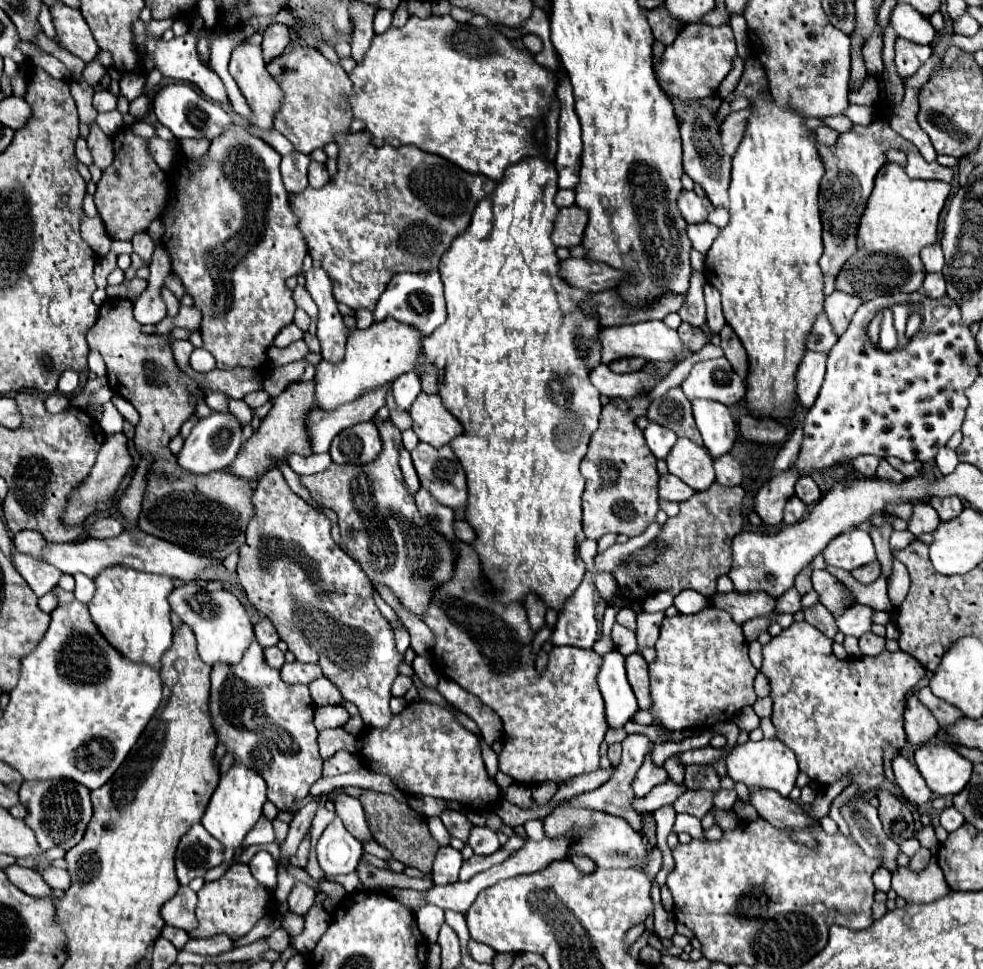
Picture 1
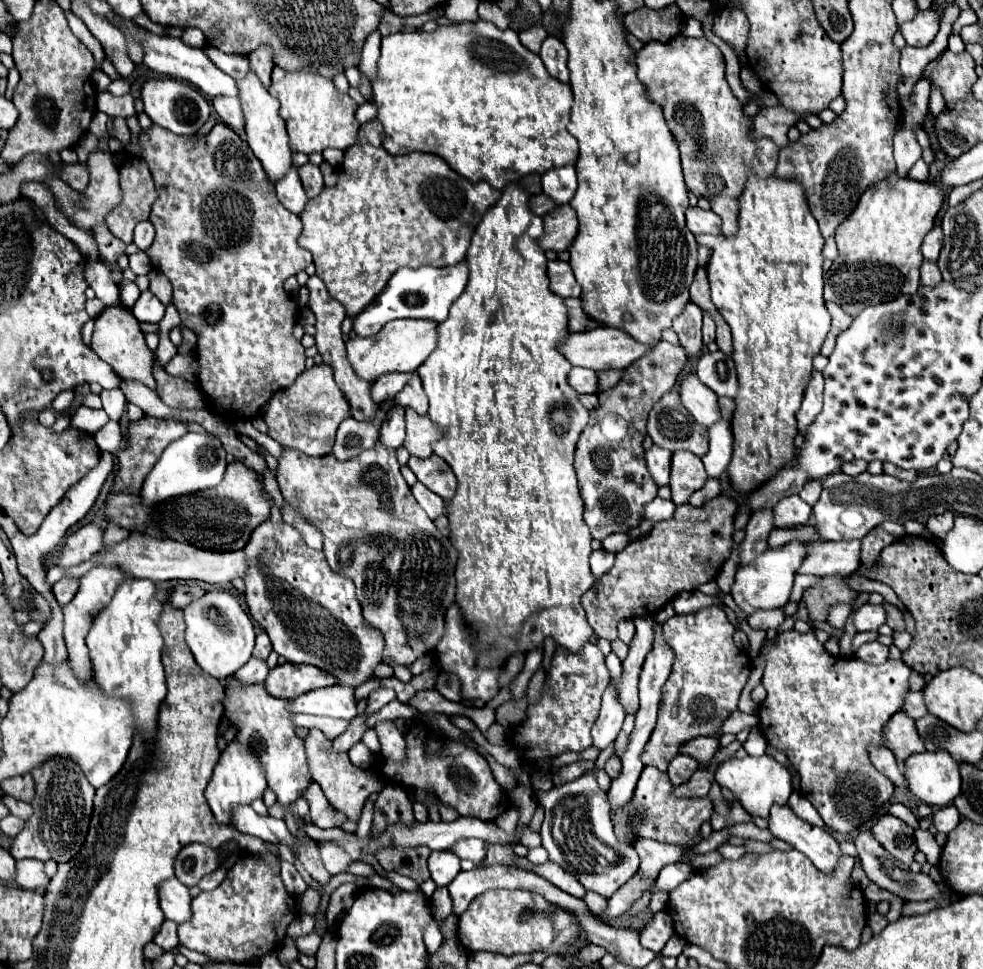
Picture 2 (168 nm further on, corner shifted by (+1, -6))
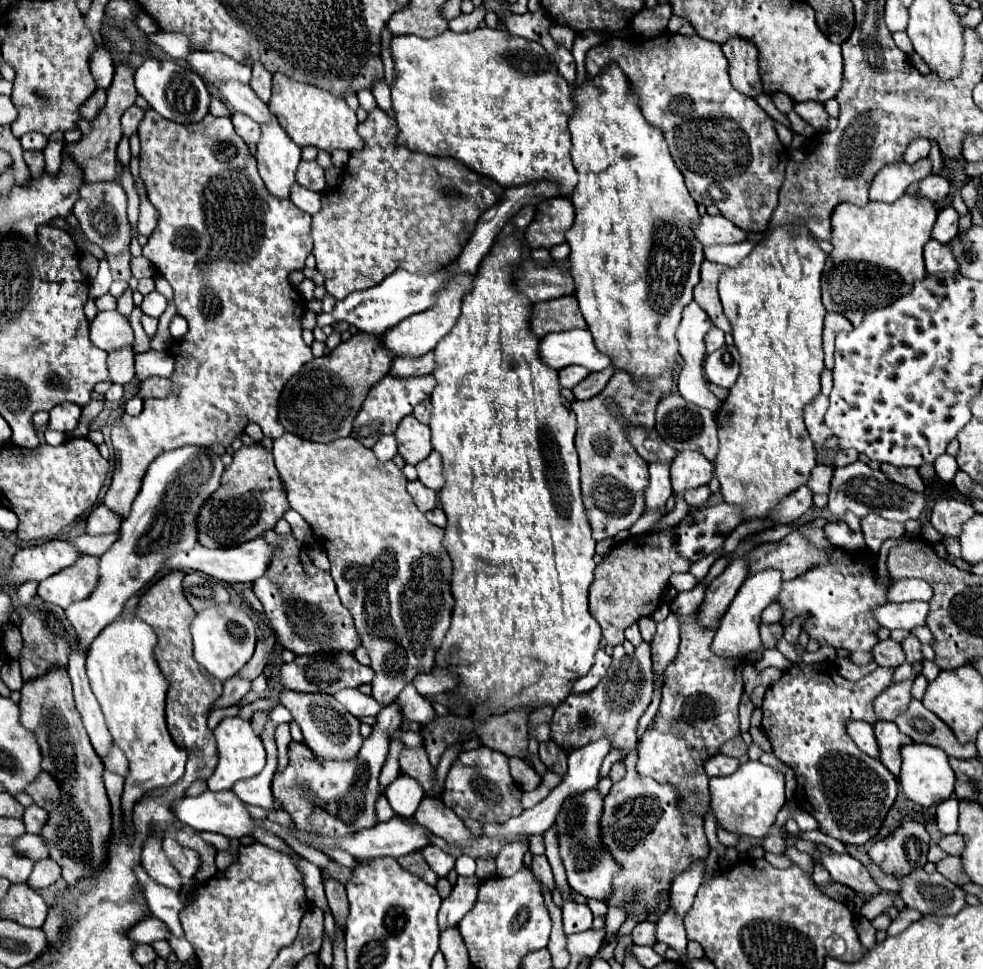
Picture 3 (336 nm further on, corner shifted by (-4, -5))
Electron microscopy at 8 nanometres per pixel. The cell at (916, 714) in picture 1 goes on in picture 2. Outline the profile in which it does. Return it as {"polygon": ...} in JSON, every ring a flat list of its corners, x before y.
{"polygon":[[895,712,887,720,887,724,883,726,883,744,895,754,897,762,925,750,917,736,917,728,913,728,913,720,909,720,905,712]]}

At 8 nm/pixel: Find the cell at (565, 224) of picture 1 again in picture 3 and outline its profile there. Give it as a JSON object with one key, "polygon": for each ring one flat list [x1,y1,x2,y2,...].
{"polygon":[[568,197,546,199,536,207,536,217,526,229,526,241,532,249,564,243,564,235,574,223,574,207]]}

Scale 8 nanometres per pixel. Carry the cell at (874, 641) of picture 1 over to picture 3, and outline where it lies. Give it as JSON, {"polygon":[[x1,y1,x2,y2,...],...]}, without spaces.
{"polygon":[[886,639,886,641,878,641,872,649,874,661,882,667,898,667,904,663,904,651,900,647,900,643]]}

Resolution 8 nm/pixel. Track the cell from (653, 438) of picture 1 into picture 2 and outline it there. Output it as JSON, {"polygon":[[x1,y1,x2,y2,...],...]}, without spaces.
{"polygon":[[653,446,651,450,645,452,645,462,649,468,649,474,653,482,661,488,669,484,669,464,671,464,671,452,665,448]]}

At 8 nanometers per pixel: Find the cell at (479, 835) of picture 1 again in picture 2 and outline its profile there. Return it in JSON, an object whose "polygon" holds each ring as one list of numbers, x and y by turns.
{"polygon":[[465,838,465,840,459,840,457,844,451,846,451,852,459,858,467,858,471,860,475,866,479,866,487,854,487,844,483,840,477,840,477,838]]}

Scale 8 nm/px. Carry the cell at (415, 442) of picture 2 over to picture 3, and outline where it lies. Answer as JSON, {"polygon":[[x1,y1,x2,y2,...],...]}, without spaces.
{"polygon":[[406,415,394,435,398,439,398,453,410,465,416,465,418,461,426,459,426,455,430,455,432,451,430,427,424,423,418,423,414,415]]}

